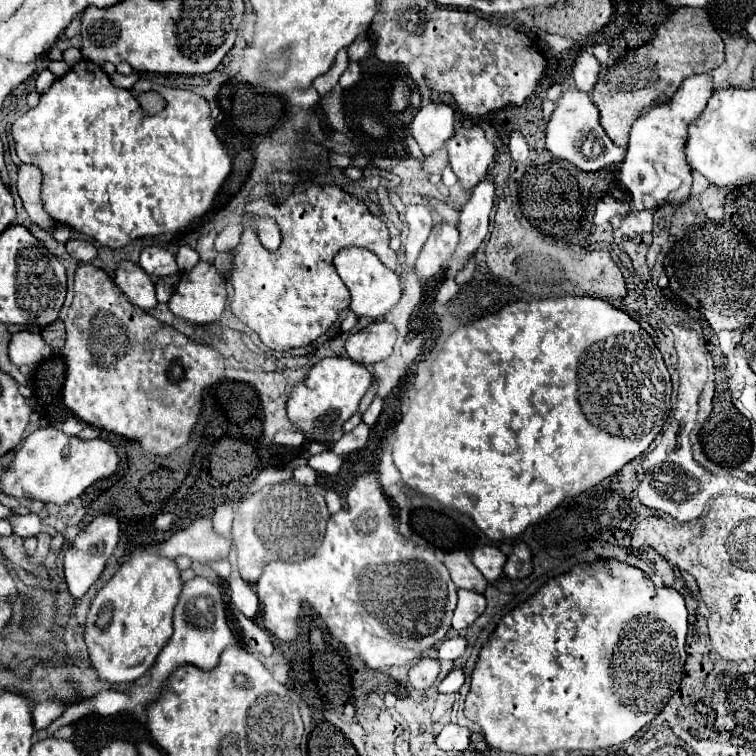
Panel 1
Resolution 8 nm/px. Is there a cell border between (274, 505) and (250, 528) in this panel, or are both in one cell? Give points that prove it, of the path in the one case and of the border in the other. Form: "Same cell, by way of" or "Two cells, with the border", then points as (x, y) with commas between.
Same cell, by way of (250, 527)

